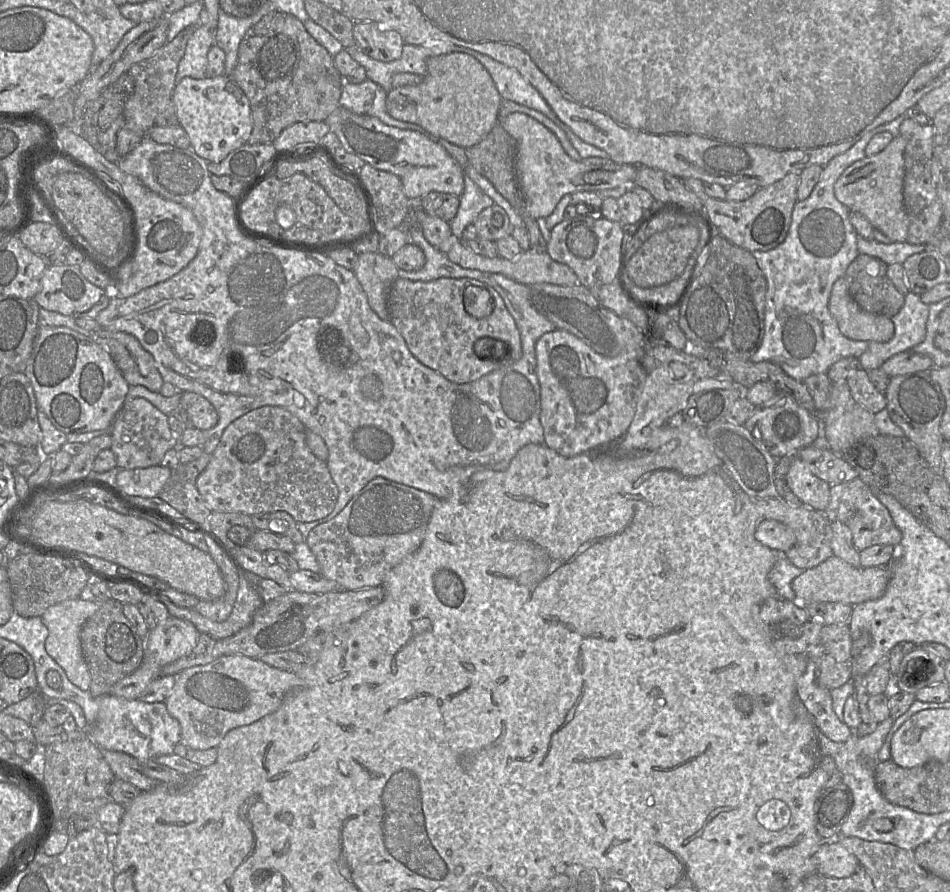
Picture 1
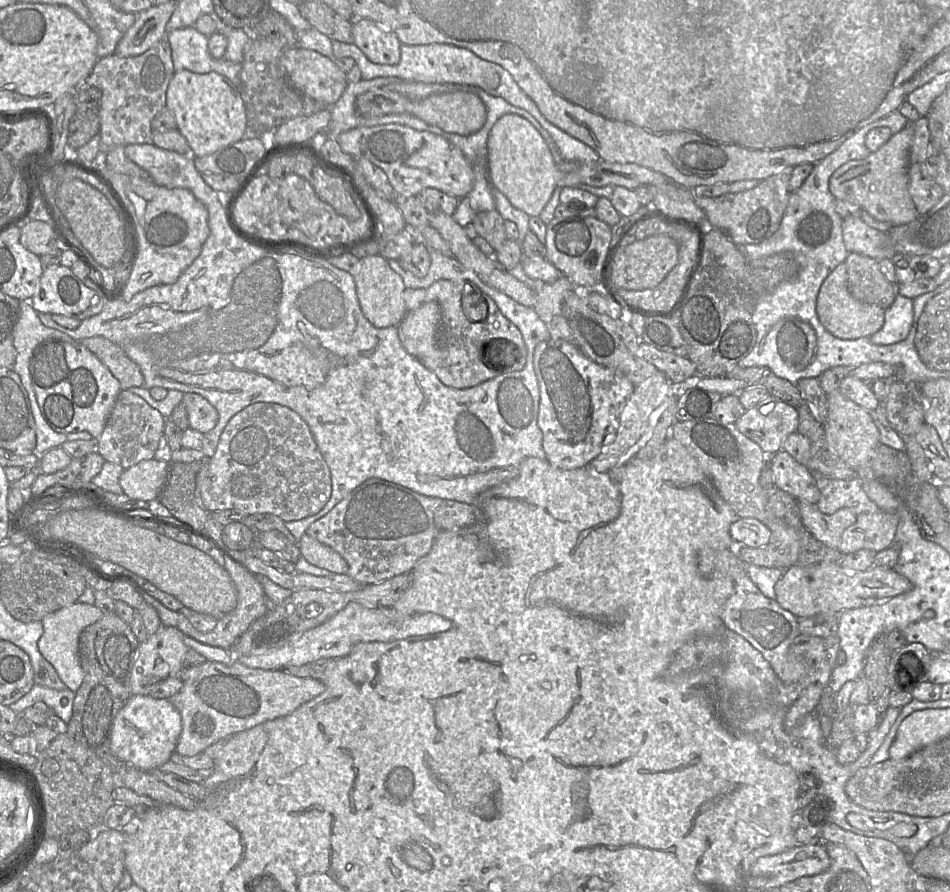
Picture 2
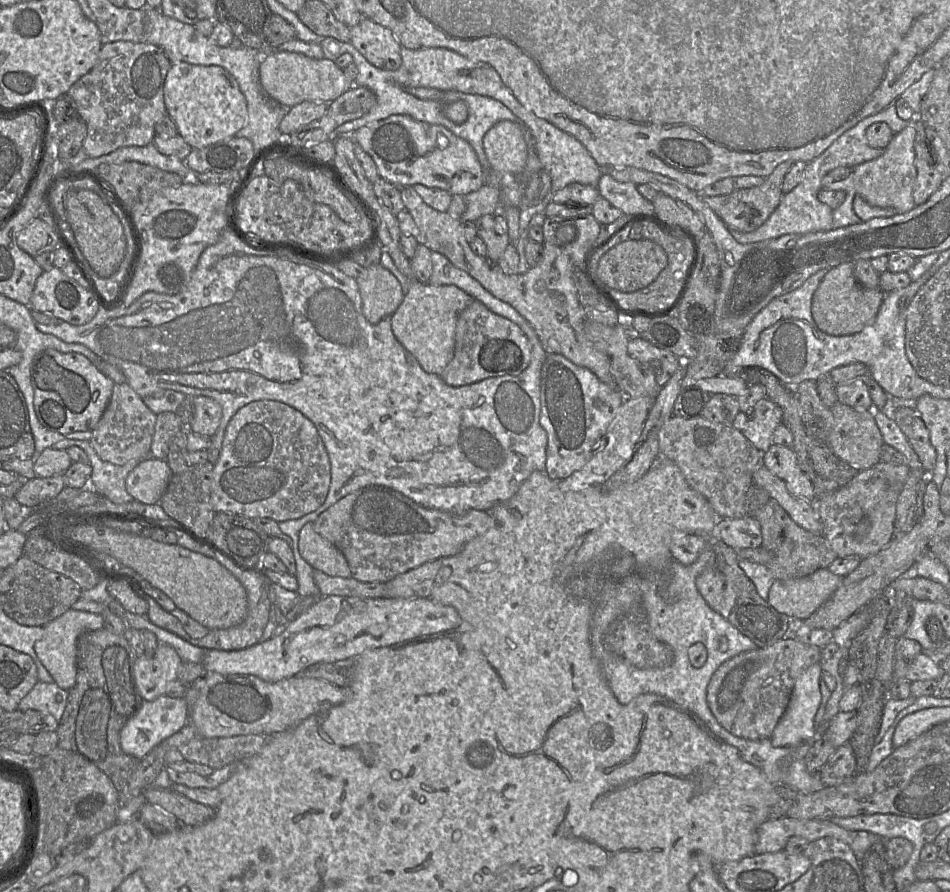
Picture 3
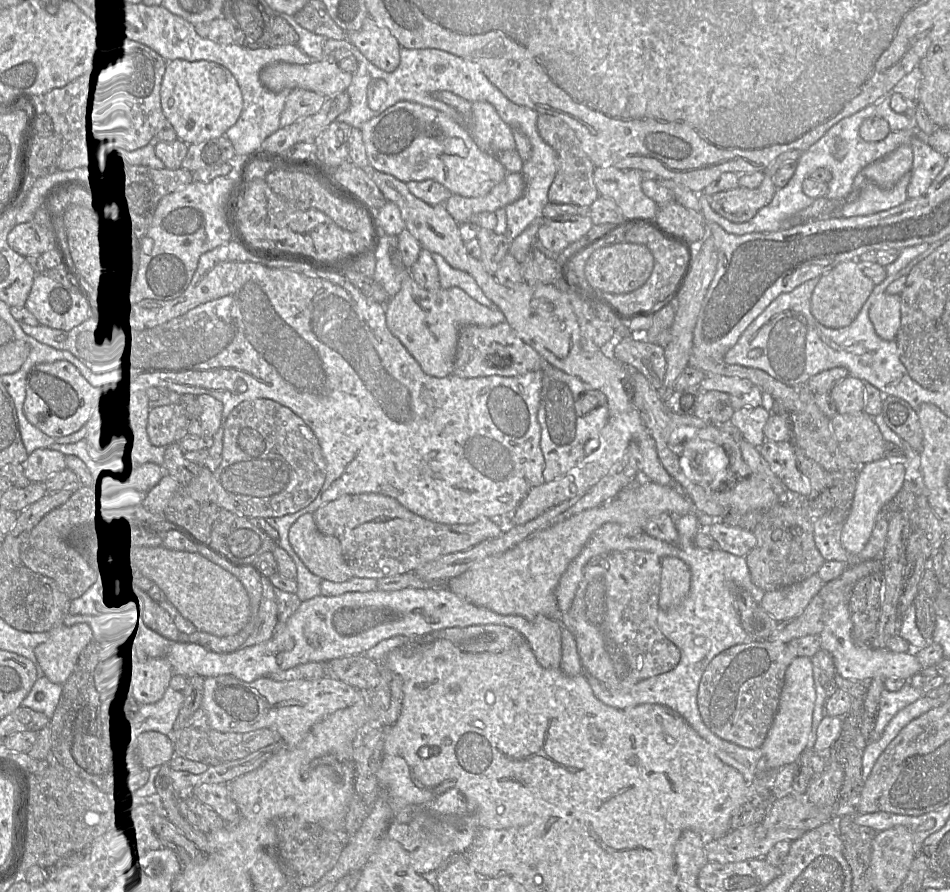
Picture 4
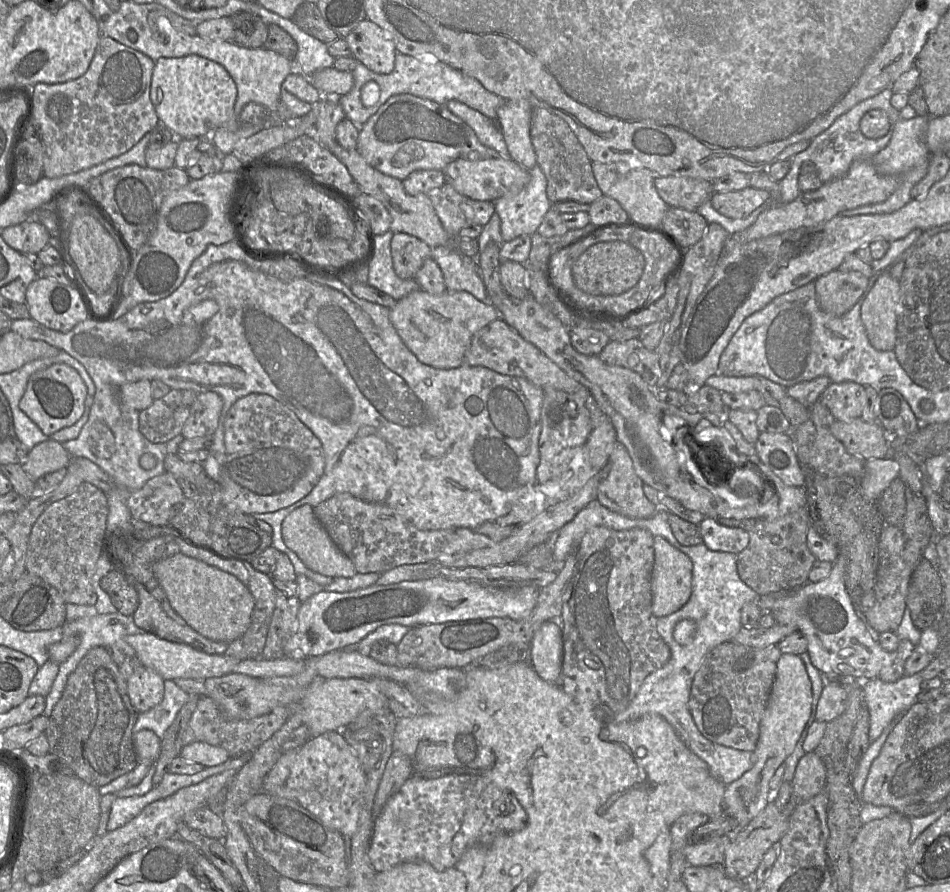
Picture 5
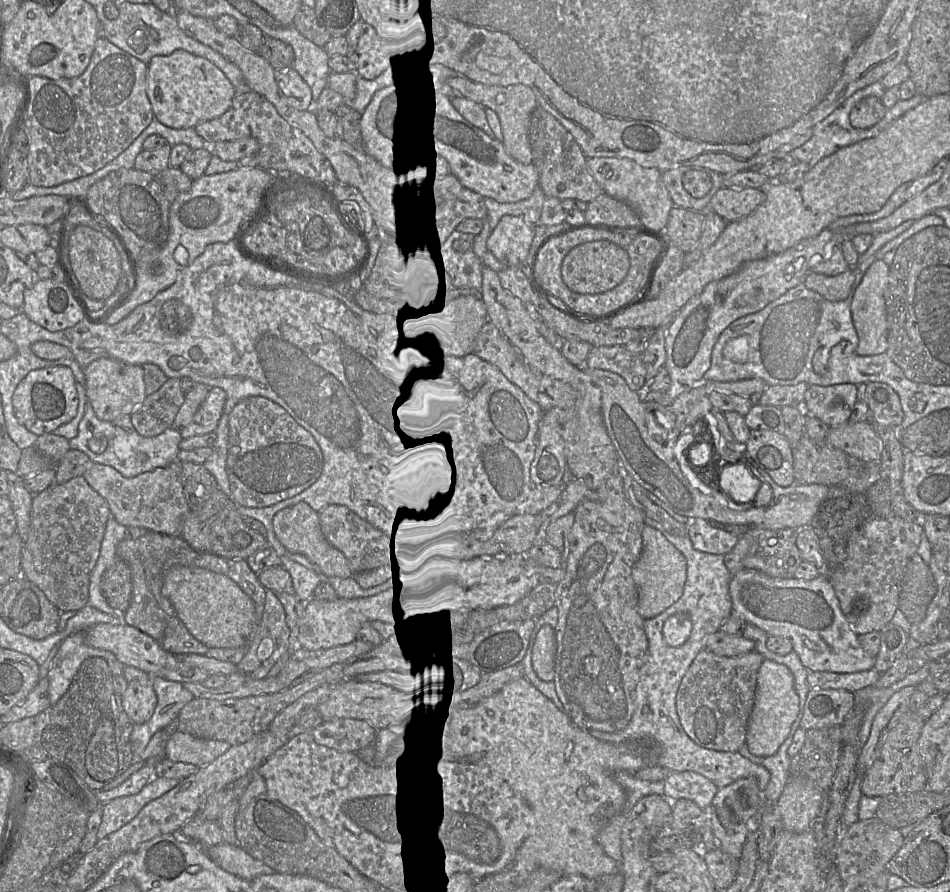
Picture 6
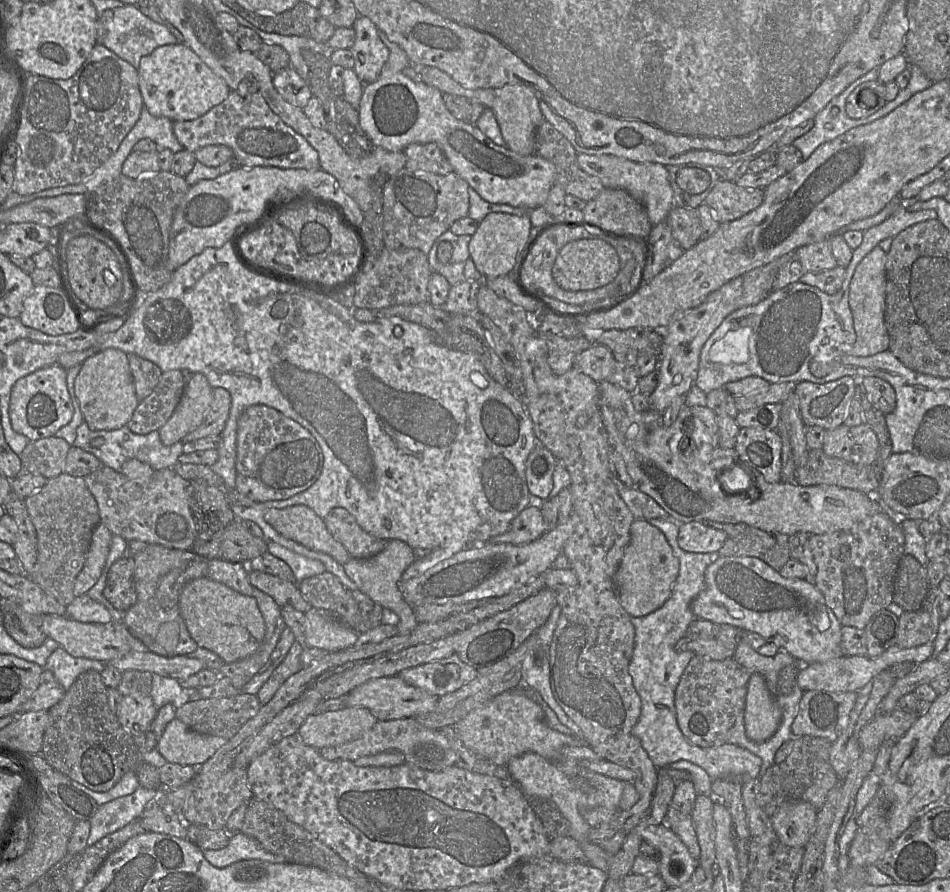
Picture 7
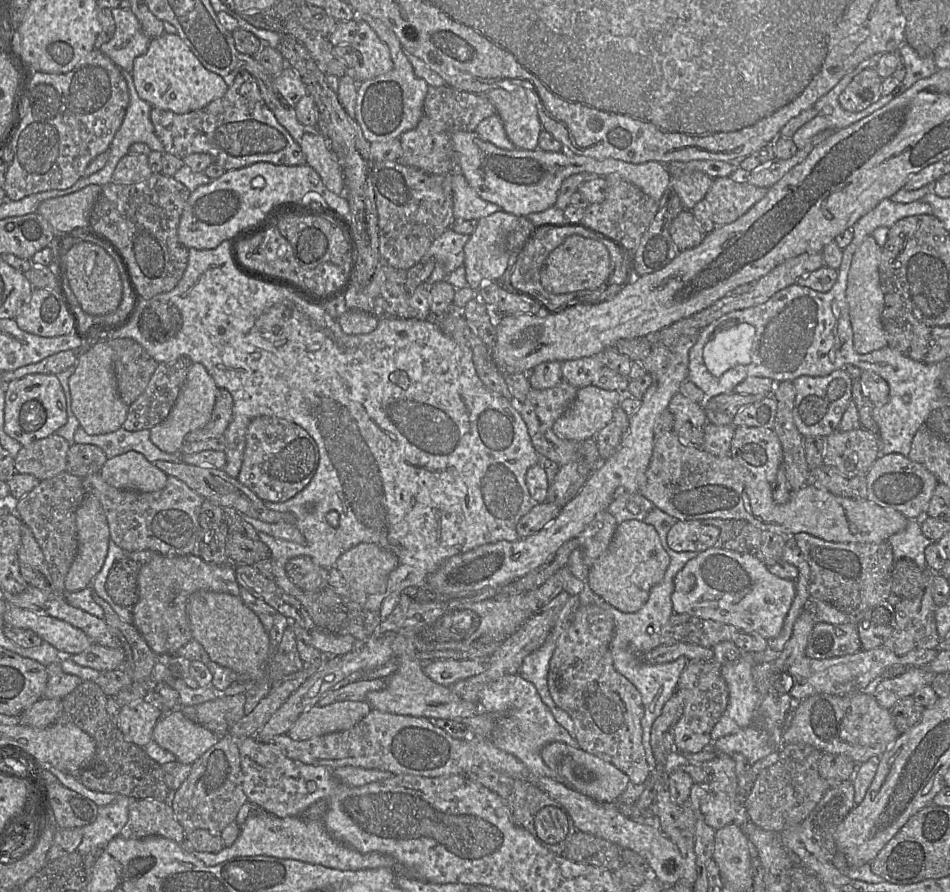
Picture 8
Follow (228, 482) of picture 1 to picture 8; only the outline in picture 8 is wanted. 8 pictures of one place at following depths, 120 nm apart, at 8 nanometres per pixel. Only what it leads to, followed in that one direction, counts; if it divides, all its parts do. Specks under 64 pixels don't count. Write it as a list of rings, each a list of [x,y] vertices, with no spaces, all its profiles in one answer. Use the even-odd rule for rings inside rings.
[[[261,416],[253,419],[246,431],[246,445],[238,481],[262,501],[284,502],[303,490],[319,464],[319,449],[301,426],[284,419]]]

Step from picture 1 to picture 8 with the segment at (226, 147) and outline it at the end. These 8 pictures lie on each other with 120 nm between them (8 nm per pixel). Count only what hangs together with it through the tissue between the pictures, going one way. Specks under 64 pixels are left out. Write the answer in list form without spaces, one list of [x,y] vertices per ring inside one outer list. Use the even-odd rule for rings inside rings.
[[[164,33],[152,39],[146,53],[134,59],[132,78],[141,99],[152,107],[177,114],[199,110],[228,90],[224,79],[207,70],[178,33]]]

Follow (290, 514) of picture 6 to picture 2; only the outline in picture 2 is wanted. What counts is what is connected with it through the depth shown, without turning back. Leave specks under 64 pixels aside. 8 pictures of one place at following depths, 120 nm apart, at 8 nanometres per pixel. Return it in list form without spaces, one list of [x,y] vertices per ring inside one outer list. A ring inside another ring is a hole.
[[[304,533],[298,543],[301,555],[310,564],[329,570],[336,574],[347,574],[348,564],[345,559],[331,547]]]

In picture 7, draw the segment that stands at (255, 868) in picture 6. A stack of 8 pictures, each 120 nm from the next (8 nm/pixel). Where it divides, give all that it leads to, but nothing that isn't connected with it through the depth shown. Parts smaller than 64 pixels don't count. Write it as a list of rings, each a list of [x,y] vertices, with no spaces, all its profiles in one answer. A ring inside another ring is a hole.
[[[240,831],[230,834],[226,847],[219,850],[202,850],[202,852],[205,859],[216,868],[224,868],[247,859],[272,863],[286,862],[284,857],[265,850],[254,838]]]

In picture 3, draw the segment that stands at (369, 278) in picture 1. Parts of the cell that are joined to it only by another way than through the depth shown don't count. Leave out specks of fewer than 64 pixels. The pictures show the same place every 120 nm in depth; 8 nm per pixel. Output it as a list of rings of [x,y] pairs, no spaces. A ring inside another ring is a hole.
[[[380,264],[363,268],[356,282],[363,315],[372,324],[391,317],[404,299],[397,278]]]

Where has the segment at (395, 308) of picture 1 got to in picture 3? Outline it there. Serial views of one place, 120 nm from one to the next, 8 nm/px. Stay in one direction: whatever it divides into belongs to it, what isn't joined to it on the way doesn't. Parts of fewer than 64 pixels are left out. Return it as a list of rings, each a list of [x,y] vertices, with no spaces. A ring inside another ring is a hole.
[[[472,300],[457,318],[454,355],[439,377],[447,385],[461,387],[494,377],[518,376],[530,364],[531,351],[530,341],[516,324]]]

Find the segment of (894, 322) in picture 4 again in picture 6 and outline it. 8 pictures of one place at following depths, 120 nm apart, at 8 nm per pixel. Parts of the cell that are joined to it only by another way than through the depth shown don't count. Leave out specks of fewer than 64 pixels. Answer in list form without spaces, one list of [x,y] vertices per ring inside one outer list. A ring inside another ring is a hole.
[[[883,259],[874,260],[854,291],[851,302],[851,314],[858,335],[856,352],[861,356],[878,355],[886,352],[888,348],[885,289],[888,284],[889,272],[889,266]]]

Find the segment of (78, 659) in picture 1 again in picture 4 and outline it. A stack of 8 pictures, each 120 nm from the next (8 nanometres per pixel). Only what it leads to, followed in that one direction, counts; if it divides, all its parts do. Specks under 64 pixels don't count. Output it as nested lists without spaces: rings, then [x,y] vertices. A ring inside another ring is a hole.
[[[87,623],[61,624],[51,629],[49,638],[34,650],[44,676],[55,684],[64,684],[72,674],[80,653],[94,638],[96,631]]]

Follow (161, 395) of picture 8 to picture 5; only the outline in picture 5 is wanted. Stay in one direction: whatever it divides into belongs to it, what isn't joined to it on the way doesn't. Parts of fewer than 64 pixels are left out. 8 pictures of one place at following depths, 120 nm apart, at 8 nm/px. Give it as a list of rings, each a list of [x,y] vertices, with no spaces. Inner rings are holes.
[[[170,389],[163,397],[139,411],[141,434],[152,443],[163,443],[181,435],[190,407],[181,399],[181,390]]]

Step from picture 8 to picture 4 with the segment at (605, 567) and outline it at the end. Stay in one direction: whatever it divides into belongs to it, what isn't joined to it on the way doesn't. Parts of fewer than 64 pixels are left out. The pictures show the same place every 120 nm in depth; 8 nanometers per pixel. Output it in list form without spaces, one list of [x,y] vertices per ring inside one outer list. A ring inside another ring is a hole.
[[[667,556],[661,559],[659,607],[669,610],[679,606],[689,594],[691,571],[680,558]]]

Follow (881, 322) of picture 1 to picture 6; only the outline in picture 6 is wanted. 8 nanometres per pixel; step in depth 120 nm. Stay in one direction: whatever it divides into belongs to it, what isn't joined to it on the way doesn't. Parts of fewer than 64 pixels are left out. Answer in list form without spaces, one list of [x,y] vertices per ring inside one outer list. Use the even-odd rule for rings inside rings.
[[[849,269],[835,276],[811,272],[806,276],[803,284],[825,299],[836,302],[844,300],[849,296],[854,282],[855,274],[853,269]]]

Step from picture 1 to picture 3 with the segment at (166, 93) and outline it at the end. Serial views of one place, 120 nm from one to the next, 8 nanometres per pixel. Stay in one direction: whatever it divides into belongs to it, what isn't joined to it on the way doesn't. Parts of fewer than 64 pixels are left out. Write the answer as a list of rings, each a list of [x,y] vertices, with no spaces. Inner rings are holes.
[[[116,41],[103,44],[93,68],[67,91],[75,103],[78,115],[87,126],[87,135],[82,149],[90,158],[98,158],[121,147],[146,146],[155,137],[156,124],[167,114],[163,88],[172,63],[158,46],[131,41]]]

